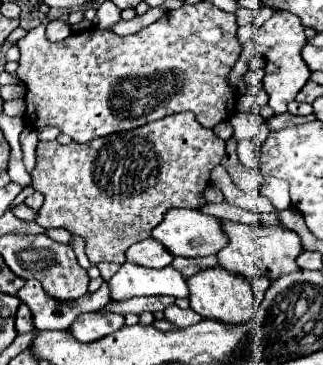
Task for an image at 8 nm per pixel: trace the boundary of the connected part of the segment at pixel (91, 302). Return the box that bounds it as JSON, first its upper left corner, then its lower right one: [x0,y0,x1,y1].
[16,279,110,331]

